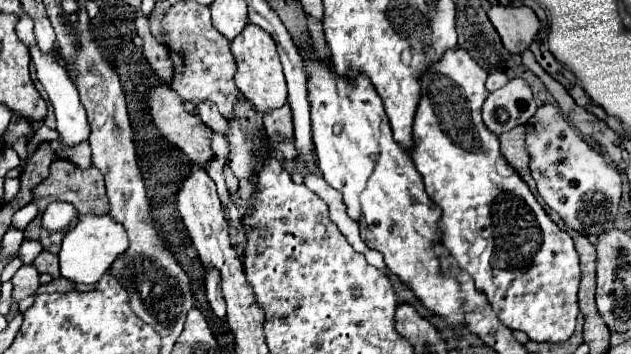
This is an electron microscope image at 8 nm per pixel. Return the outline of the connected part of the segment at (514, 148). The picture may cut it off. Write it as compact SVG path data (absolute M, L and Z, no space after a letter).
M524 125L514 127L512 131L506 131L500 135L500 153L506 157L506 161L516 169L516 173L528 183L528 187L534 191L534 195L538 197L534 179L530 177L530 169L528 169L528 153L524 149Z

